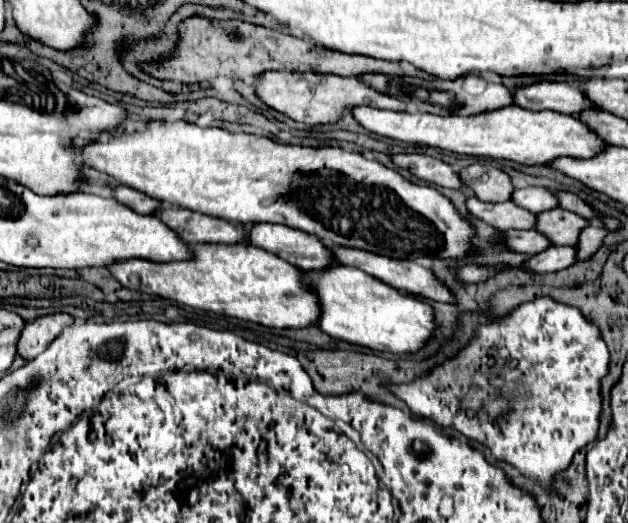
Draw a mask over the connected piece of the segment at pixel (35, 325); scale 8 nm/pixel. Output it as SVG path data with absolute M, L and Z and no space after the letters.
M47 314L33 322L27 322L17 344L17 354L23 360L39 356L39 352L45 350L47 344L57 338L69 324L73 324L73 318L69 314Z

